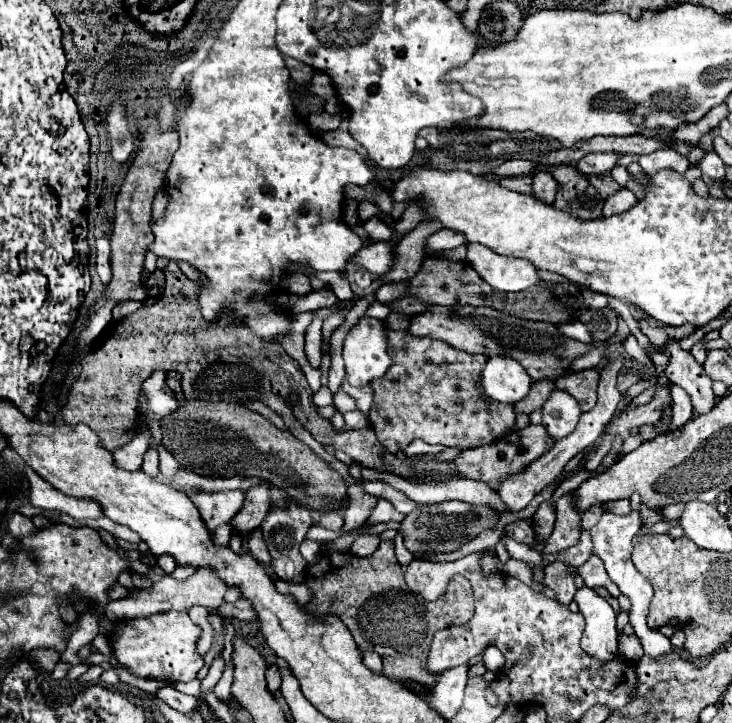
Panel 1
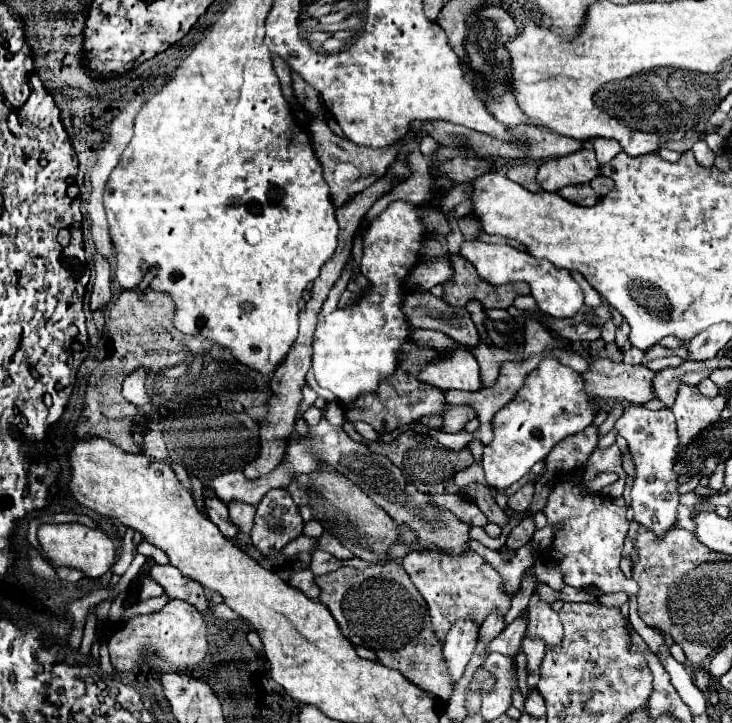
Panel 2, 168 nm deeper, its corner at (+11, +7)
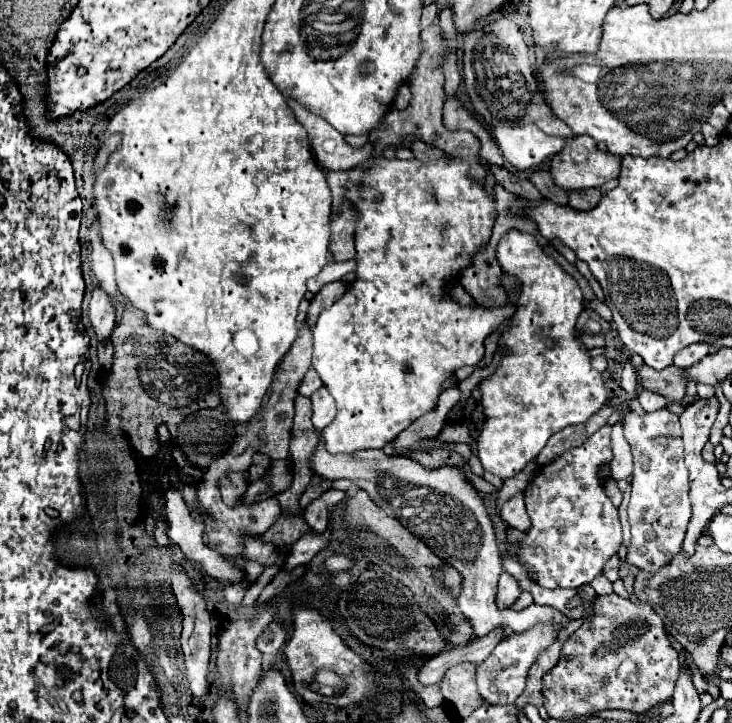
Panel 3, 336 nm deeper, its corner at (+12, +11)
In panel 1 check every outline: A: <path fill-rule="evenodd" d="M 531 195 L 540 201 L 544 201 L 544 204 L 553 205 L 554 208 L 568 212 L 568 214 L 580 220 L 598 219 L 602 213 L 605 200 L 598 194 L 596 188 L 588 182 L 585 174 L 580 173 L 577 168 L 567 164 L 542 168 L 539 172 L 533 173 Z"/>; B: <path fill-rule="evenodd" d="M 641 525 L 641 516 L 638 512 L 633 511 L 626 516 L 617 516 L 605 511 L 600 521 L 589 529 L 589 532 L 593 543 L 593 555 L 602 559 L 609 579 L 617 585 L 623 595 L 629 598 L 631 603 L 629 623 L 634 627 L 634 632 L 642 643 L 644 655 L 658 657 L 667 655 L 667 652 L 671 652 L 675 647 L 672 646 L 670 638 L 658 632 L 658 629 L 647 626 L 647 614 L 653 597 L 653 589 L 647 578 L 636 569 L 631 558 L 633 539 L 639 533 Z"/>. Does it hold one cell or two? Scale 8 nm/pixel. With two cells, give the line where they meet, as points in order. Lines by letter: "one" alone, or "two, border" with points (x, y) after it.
A: two, border (548, 168), (549, 174), (556, 182), (553, 204)
B: one

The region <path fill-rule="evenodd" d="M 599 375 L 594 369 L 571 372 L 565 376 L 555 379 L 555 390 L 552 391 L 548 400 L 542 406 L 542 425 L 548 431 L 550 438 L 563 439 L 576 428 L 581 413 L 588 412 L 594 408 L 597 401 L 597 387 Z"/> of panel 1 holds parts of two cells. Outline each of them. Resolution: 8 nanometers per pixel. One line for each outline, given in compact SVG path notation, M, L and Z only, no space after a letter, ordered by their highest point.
M594 369L571 372L555 379L555 389L568 392L580 405L581 413L594 408L597 401L597 387L599 375Z
M555 389L541 409L542 425L550 438L563 439L576 428L581 415L580 405L568 392Z

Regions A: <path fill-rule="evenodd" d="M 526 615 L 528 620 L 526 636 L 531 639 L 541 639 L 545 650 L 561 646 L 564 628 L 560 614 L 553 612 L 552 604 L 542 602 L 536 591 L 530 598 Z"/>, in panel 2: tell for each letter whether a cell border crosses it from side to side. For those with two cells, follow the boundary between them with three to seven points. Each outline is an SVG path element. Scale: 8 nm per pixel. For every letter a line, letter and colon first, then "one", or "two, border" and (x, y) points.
A: one

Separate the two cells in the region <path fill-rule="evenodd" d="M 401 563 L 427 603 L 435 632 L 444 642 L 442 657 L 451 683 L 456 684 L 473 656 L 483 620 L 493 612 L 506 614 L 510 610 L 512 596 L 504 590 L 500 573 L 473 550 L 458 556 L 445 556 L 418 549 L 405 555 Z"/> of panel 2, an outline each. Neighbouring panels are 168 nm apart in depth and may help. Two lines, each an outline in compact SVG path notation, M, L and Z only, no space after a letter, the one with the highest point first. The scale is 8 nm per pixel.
M418 549L405 555L401 563L425 599L435 632L442 642L458 620L472 617L478 624L483 624L491 613L506 614L510 610L512 596L504 590L500 573L473 550L458 556L445 556Z
M466 617L454 623L444 639L442 657L450 673L451 683L461 680L467 664L475 651L480 635L481 624Z

